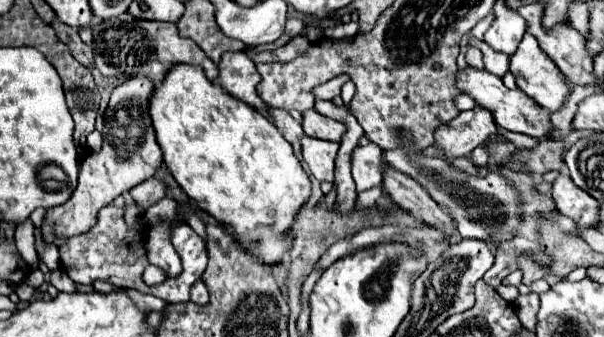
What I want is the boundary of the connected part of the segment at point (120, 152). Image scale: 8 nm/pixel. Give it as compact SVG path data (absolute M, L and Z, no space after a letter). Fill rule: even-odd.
M134 77L118 85L110 97L108 109L104 113L104 129L102 129L102 149L98 153L90 153L82 165L78 175L78 187L72 197L48 209L44 221L44 239L54 241L54 237L72 237L78 233L86 233L96 221L96 213L110 205L116 197L140 185L142 181L157 177L164 170L162 151L154 137L154 127L150 125L148 115L148 99L154 85L146 81L146 77Z

